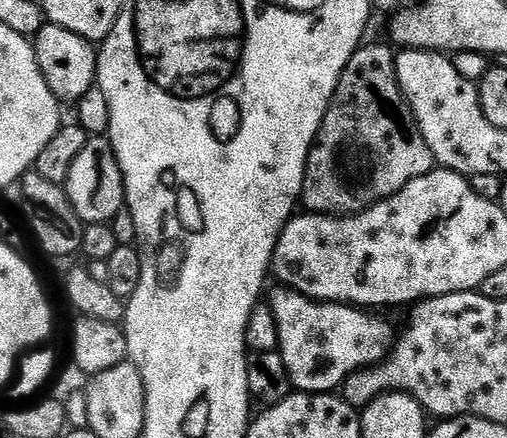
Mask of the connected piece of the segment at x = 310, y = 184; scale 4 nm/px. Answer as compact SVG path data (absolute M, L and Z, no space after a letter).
M389 45L386 46L359 46L340 76L338 87L306 161L300 202L311 214L361 214L377 202L383 202L385 198L400 193L412 180L435 169L436 163L432 152L398 83L394 63L395 51Z

